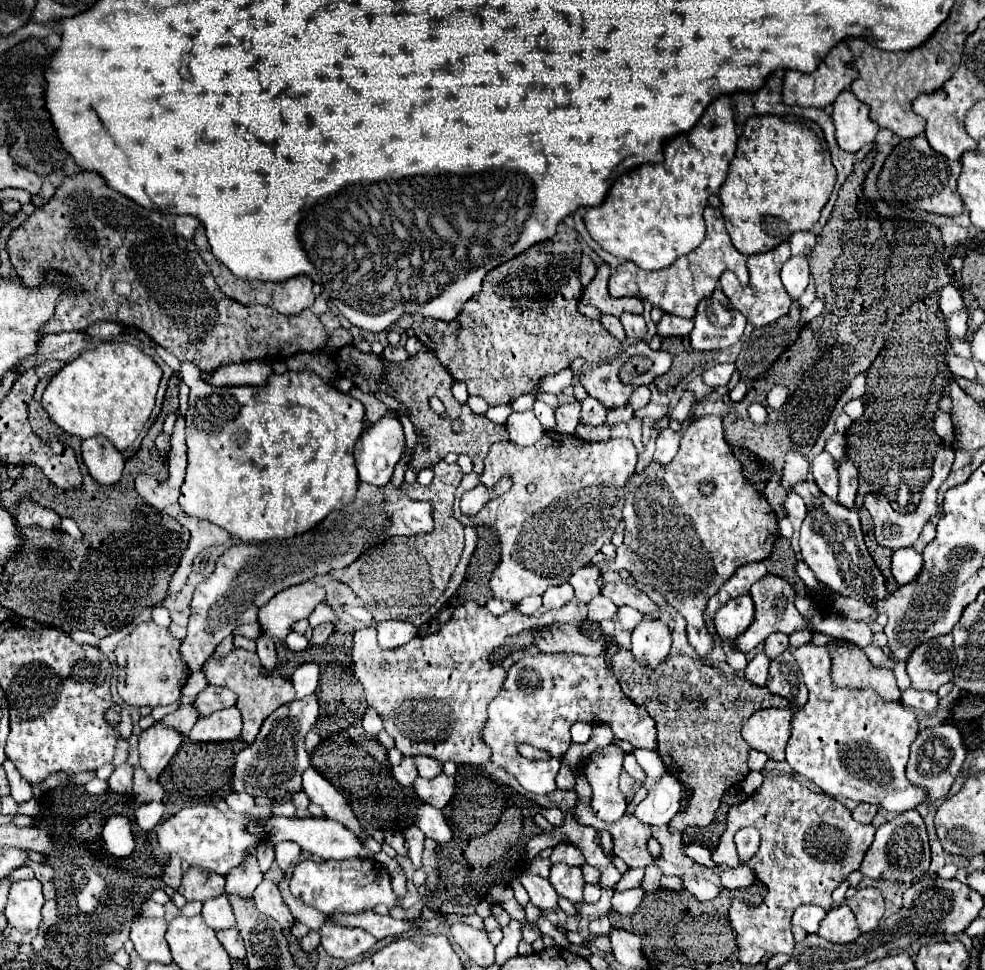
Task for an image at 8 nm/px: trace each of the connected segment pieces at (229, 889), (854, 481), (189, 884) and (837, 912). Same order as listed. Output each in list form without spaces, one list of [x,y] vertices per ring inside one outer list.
[[[252,854],[240,868],[234,868],[226,876],[226,894],[250,898],[252,892],[256,890],[256,886],[262,882],[262,878],[264,878],[264,874],[260,872],[256,856]]]
[[[844,456],[838,472],[840,472],[838,502],[844,504],[846,508],[854,508],[854,496],[856,496],[856,490],[858,490],[858,470],[852,464],[852,460],[848,460],[848,456]]]
[[[190,868],[182,876],[182,884],[178,892],[190,902],[190,900],[208,900],[224,894],[224,876],[216,876],[212,872],[202,872],[198,868]]]
[[[840,904],[832,908],[820,922],[818,934],[834,944],[850,944],[860,936],[860,930],[854,912],[846,904]]]

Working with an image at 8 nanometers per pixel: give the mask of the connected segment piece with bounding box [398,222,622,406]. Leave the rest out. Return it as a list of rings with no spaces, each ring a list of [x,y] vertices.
[[[562,222],[558,224],[558,232],[552,238],[530,246],[516,258],[490,270],[484,278],[482,292],[472,296],[452,322],[438,322],[424,316],[404,314],[398,324],[406,330],[412,330],[414,336],[438,356],[440,364],[450,372],[450,376],[456,382],[464,382],[468,386],[468,394],[484,398],[488,406],[510,404],[522,394],[532,394],[538,398],[538,384],[544,376],[552,376],[568,368],[576,358],[608,362],[622,348],[622,344],[616,342],[614,336],[608,336],[600,320],[586,318],[578,312],[578,302],[582,296],[578,270],[580,256],[582,252],[578,244],[578,232]]]

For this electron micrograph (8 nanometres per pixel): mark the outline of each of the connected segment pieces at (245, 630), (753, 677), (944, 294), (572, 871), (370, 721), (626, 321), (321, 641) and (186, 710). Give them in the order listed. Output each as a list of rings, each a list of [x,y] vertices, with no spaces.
[[[254,622],[254,624],[244,624],[244,626],[238,626],[234,632],[232,632],[232,636],[248,636],[248,638],[258,638],[258,634],[260,634],[260,626]]]
[[[760,652],[756,654],[748,666],[746,666],[746,680],[750,680],[752,684],[758,684],[758,686],[764,686],[766,684],[766,676],[768,676],[768,664],[770,664],[770,658]]]
[[[944,286],[940,290],[940,298],[938,298],[938,306],[940,306],[940,312],[944,316],[948,314],[954,314],[954,312],[960,312],[964,308],[964,302],[962,302],[962,296],[960,292],[954,288],[954,286]]]
[[[556,864],[552,866],[550,872],[550,884],[558,892],[558,896],[568,898],[572,904],[582,902],[582,888],[584,888],[584,878],[580,868],[572,868],[566,864]]]
[[[374,708],[366,710],[366,714],[362,718],[362,726],[364,726],[366,734],[376,734],[378,736],[378,732],[382,730],[382,718],[376,714]]]
[[[624,314],[620,316],[622,320],[622,326],[628,334],[628,338],[634,338],[634,340],[642,340],[646,336],[646,322],[642,316],[638,314]]]
[[[332,623],[321,624],[313,629],[313,635],[310,640],[310,644],[314,646],[323,646],[326,644],[328,638],[335,631],[335,627]]]
[[[184,704],[176,712],[164,716],[160,724],[168,724],[168,728],[176,728],[182,736],[186,736],[190,728],[196,724],[196,720],[198,720],[198,712],[192,708],[192,704]]]

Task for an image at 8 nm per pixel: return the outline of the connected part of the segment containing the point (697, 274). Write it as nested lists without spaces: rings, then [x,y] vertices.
[[[708,206],[704,210],[704,220],[706,220],[706,240],[692,250],[686,256],[680,256],[672,266],[648,272],[638,268],[632,262],[622,262],[616,272],[610,276],[610,296],[622,298],[622,296],[636,296],[644,302],[650,302],[652,306],[662,308],[668,314],[692,318],[696,312],[696,306],[702,298],[710,296],[718,284],[718,278],[724,270],[732,270],[740,284],[748,284],[748,266],[746,266],[746,256],[740,254],[732,242],[730,236],[724,228],[724,218],[718,208]]]

